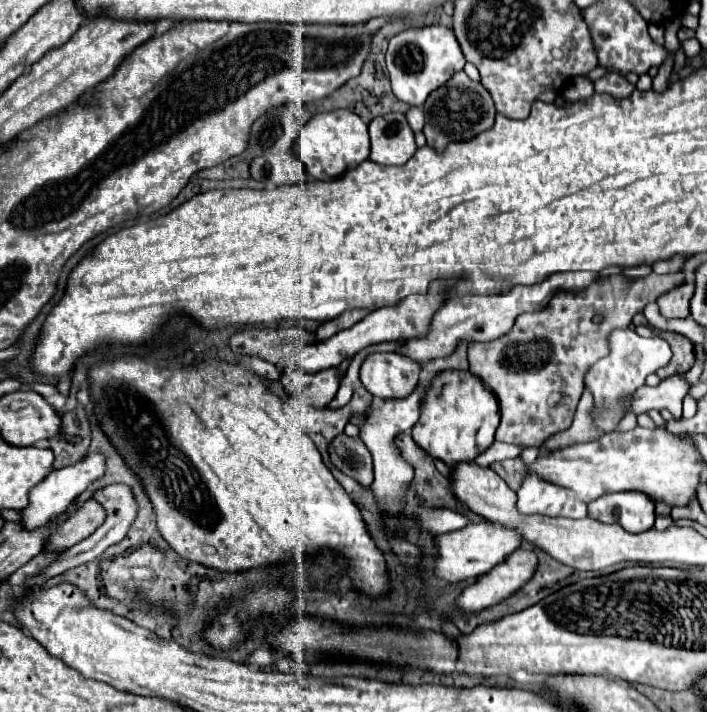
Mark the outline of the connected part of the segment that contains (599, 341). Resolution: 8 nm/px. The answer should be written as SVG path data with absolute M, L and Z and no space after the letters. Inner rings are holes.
M651 272L637 280L613 274L593 282L581 292L557 292L545 310L521 314L513 330L497 340L471 342L469 370L479 376L499 400L501 424L495 440L529 448L541 446L551 434L567 430L585 388L583 378L589 366L609 354L609 334L617 328L627 328L645 304L655 302L679 284L683 284L681 272L665 276ZM595 314L605 316L601 324L593 322Z

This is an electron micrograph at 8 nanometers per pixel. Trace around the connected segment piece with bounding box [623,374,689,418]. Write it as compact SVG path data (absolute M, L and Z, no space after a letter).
M677 374L661 380L659 386L641 386L639 390L633 392L633 396L625 398L623 406L625 412L633 414L643 414L651 408L661 410L667 408L675 418L681 418L681 402L689 390L689 384Z

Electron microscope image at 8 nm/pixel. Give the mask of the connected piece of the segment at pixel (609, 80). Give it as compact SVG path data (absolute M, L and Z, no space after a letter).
M609 72L607 76L595 80L595 92L601 92L601 94L605 92L605 94L611 94L611 96L615 96L615 98L625 98L625 96L629 96L633 90L635 90L635 86L629 84L629 82L625 80L625 76L621 76L621 74L617 74L617 72Z

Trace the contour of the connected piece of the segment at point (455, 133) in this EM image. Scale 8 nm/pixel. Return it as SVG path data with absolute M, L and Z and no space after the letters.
M463 70L453 74L445 86L439 86L429 94L425 102L425 128L423 134L427 136L427 144L435 150L443 150L453 140L469 140L479 132L487 130L495 122L495 104L491 94L485 90L481 82L473 82Z

